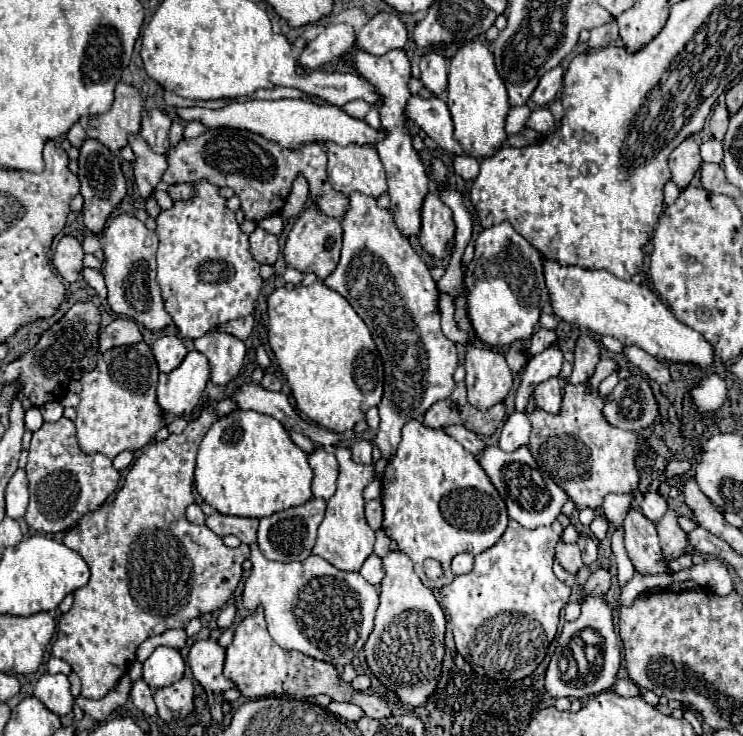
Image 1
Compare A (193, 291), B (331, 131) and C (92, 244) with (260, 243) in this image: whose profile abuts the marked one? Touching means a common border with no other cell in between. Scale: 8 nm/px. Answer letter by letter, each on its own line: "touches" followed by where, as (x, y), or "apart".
A: touches (251, 253)
B: apart
C: apart

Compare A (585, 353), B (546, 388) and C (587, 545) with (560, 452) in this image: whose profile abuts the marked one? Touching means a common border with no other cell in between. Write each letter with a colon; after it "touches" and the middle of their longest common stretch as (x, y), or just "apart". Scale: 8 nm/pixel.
A: touches (578, 384)
B: touches (550, 412)
C: apart

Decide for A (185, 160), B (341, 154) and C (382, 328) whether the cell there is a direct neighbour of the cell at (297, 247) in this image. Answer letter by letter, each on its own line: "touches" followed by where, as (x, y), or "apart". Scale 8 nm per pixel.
A: touches (324, 212)
B: apart
C: touches (339, 253)

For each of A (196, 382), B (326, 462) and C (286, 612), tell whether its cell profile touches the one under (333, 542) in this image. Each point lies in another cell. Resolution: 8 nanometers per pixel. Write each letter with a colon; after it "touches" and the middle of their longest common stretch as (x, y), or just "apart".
A: apart
B: touches (337, 475)
C: touches (334, 565)

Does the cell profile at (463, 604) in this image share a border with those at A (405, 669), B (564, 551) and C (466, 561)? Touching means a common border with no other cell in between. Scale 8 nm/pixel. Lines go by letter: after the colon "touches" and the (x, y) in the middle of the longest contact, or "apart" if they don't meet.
A: touches (440, 604)
B: touches (554, 548)
C: touches (469, 571)

